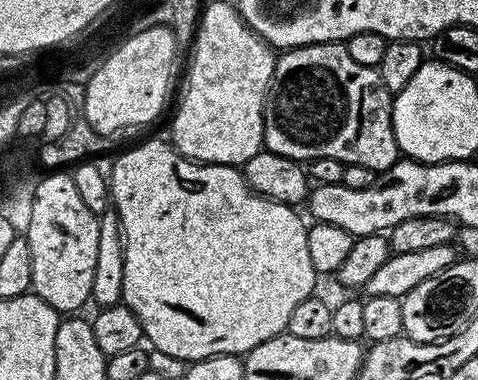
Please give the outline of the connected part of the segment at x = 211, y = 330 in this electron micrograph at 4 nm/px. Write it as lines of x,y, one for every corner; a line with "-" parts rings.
152,138
149,142
140,142
137,146
130,147
125,154
117,156
112,174
110,170
107,175
110,202
120,218
120,236
124,239
123,305
129,306
136,313
144,330
144,338
152,341
151,345
155,349
167,356
180,358
185,364
200,362
203,358
213,358
219,354
243,356
275,334
285,333
294,308
302,304
302,300
313,297
315,290
312,289
316,286
318,275
314,264
310,264
310,252
306,249
308,226
296,215
297,211
293,207
278,204
262,194
255,194
237,167
219,166
213,162
194,162
178,153
167,141
164,142

